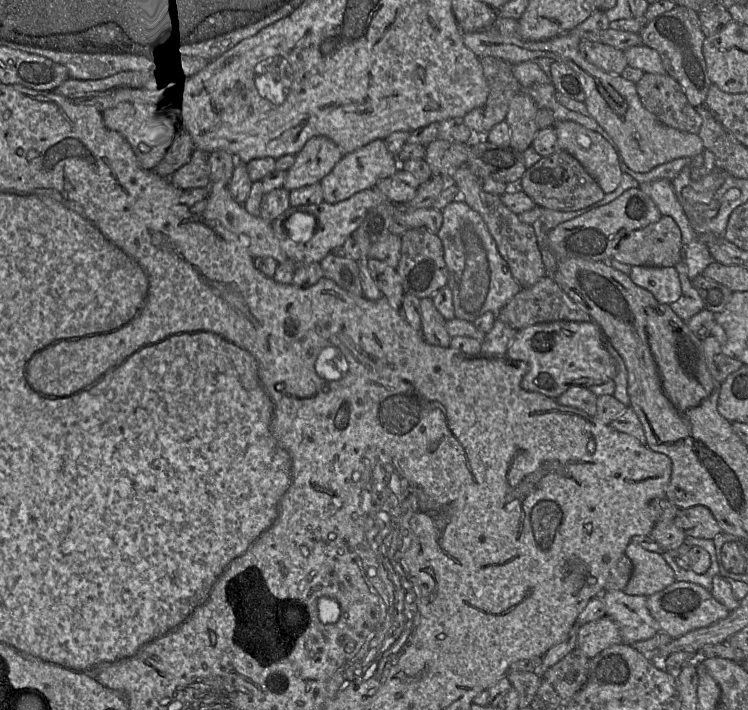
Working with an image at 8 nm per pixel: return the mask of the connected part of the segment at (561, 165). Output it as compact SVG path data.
M563 150L541 157L532 167L527 168L521 178L521 186L522 191L537 206L563 212L580 210L602 200L605 196L599 184L580 162Z

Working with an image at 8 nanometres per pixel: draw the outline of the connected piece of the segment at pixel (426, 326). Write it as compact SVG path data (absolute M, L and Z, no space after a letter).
M431 297L420 299L421 333L426 342L440 347L450 347L451 336L446 329L446 319L434 306Z

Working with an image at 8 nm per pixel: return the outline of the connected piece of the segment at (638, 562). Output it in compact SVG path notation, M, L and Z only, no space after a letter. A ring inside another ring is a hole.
M630 542L625 555L632 561L633 573L623 592L651 596L676 582L672 568L660 554Z

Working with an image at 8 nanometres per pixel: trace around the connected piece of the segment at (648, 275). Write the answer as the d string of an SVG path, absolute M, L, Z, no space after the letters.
M631 266L629 277L634 284L651 292L663 304L677 301L682 294L679 273L674 266Z

